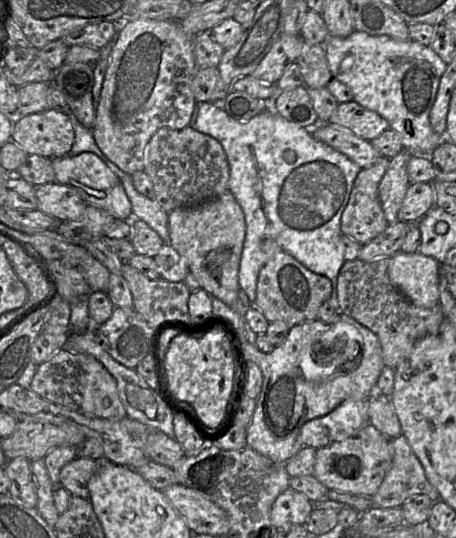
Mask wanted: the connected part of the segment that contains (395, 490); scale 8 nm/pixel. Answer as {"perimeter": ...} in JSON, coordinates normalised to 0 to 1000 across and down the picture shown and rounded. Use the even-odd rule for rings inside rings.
{"perimeter":[[[888,810],[857,820],[862,853],[851,877],[816,924],[818,941],[871,944],[901,922],[932,918],[947,931],[965,928],[961,911],[939,894],[930,870]]]}

